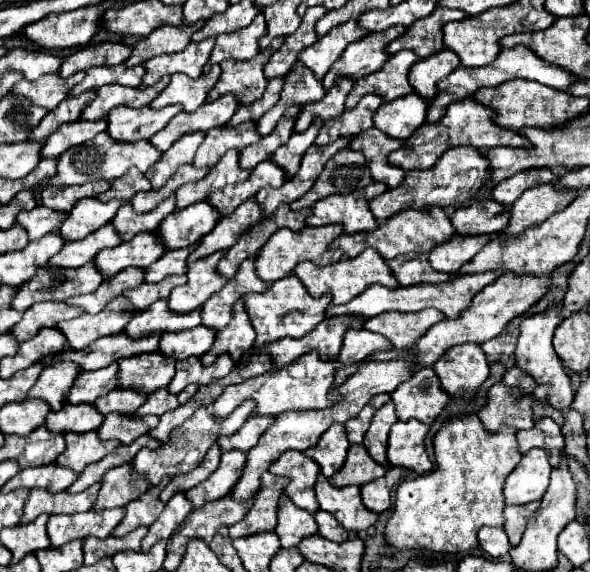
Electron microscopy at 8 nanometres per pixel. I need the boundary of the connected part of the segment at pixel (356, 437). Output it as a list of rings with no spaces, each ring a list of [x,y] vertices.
[[[387,393],[375,395],[375,397],[371,399],[371,403],[369,403],[367,407],[363,407],[361,413],[359,413],[355,419],[351,419],[351,421],[345,423],[345,427],[347,427],[347,437],[349,437],[351,443],[361,443],[361,441],[363,441],[365,431],[369,429],[369,423],[371,423],[371,419],[373,419],[375,411],[377,411],[383,403],[387,403],[387,401],[391,401],[391,397],[389,397]]]

